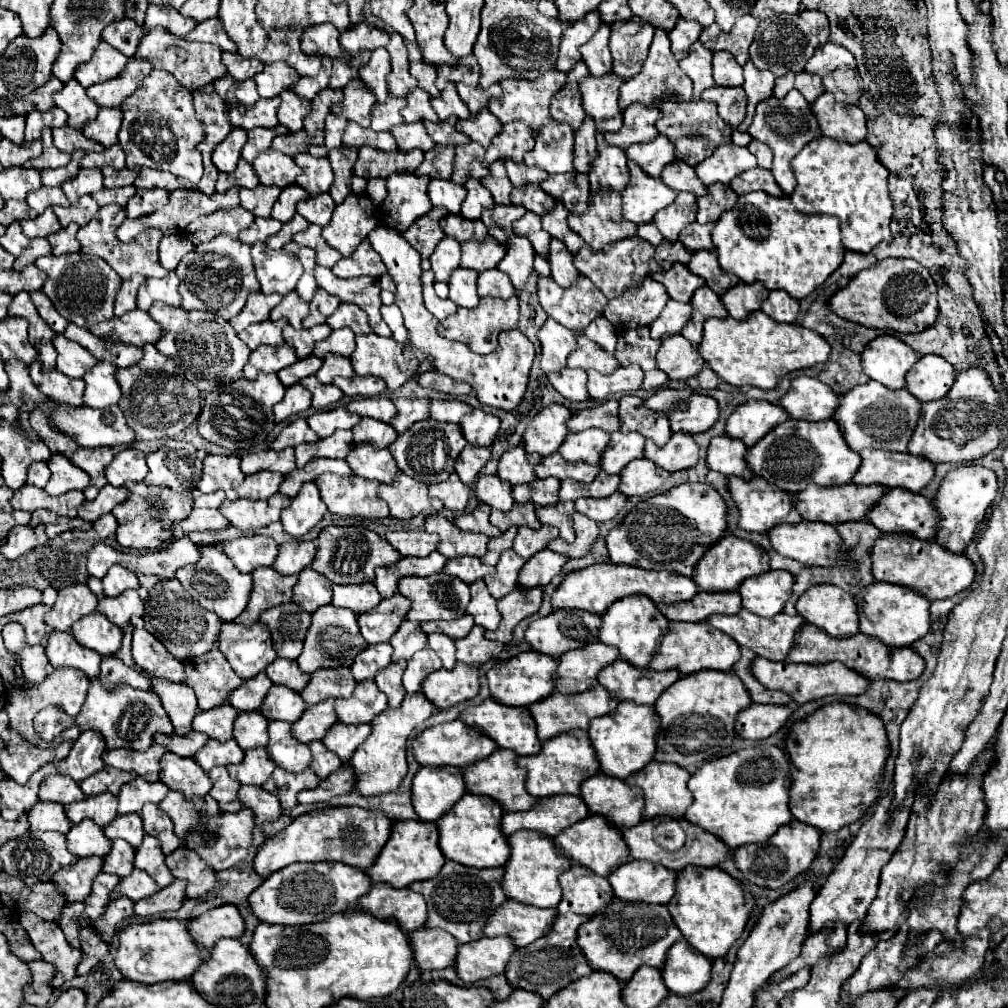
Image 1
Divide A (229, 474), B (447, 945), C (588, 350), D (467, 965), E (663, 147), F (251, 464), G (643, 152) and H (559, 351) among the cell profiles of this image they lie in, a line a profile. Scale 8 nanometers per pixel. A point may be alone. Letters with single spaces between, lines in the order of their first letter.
A
B
C
D
E G
F
H

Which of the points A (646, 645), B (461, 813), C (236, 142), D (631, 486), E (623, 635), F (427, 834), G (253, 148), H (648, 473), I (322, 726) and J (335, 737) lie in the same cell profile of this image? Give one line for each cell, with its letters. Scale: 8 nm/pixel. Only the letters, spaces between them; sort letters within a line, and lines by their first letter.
A E
B
C
D H
F
G
I
J

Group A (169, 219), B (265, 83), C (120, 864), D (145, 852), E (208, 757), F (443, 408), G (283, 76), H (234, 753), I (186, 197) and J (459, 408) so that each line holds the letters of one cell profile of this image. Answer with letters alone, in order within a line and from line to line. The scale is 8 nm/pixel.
A I
B G
C
D
E H
F J

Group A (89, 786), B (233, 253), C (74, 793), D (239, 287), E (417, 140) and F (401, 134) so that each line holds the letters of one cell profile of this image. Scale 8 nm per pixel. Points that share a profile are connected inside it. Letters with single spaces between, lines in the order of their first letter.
A
B D
C
E F

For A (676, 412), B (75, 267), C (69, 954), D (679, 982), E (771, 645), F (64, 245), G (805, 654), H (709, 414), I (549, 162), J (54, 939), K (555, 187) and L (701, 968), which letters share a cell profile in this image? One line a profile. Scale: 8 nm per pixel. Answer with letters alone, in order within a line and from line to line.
A H
B
C J
D L
E
F
G
I
K

